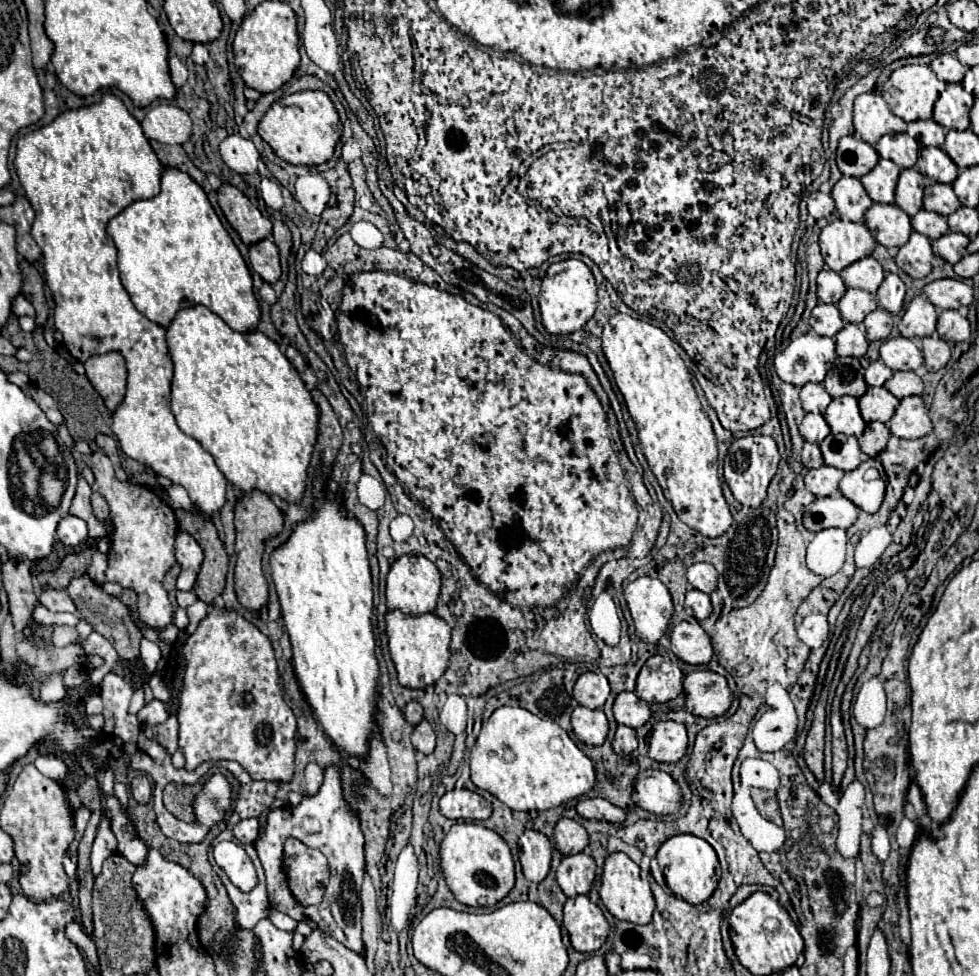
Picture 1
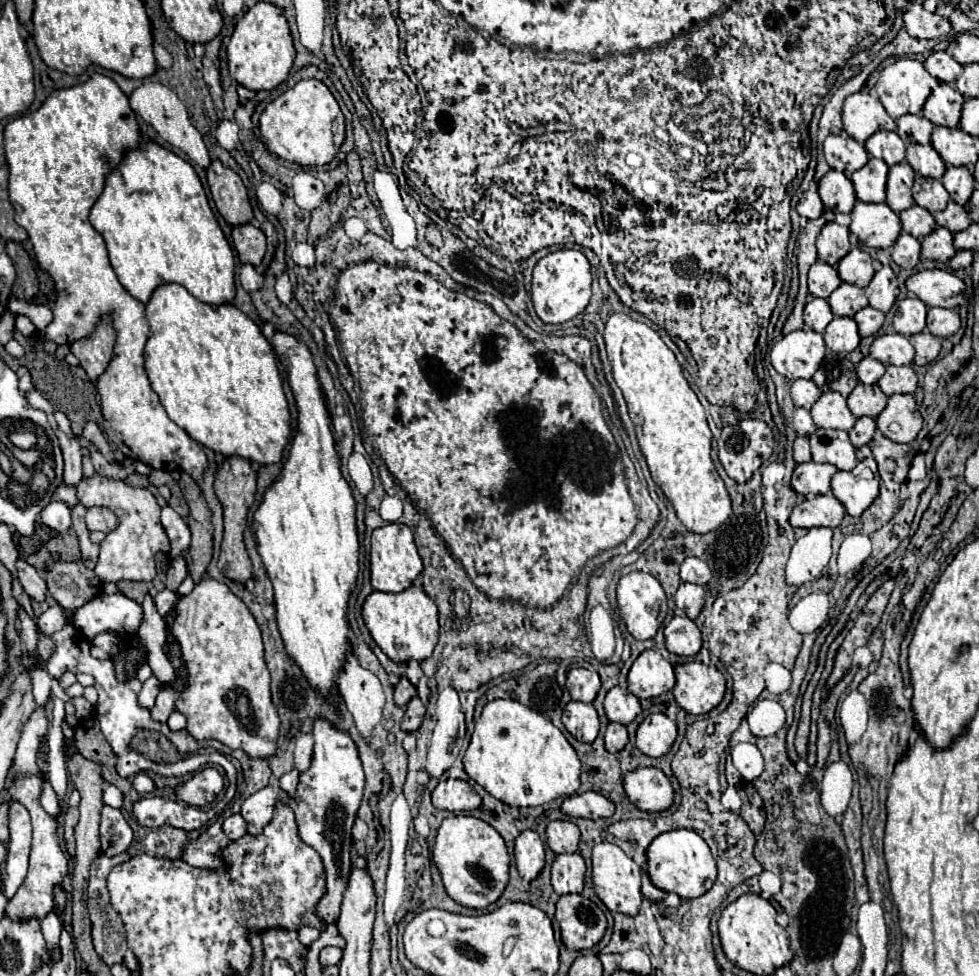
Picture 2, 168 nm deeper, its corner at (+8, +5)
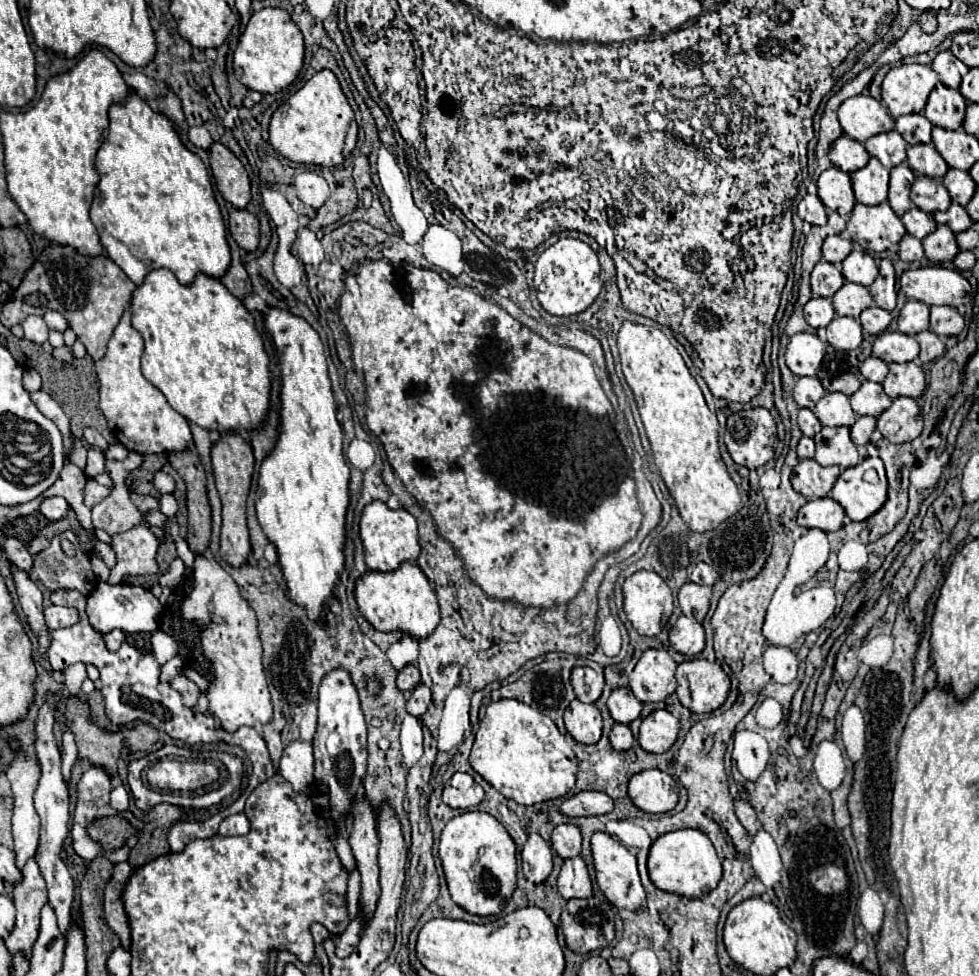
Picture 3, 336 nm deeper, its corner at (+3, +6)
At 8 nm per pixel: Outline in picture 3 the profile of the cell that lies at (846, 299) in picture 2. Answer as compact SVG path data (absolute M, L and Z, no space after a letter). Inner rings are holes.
M844 282L844 286L832 296L834 310L840 316L852 316L852 318L858 318L862 310L872 306L872 302L874 300L868 288L860 284L852 284L852 282Z

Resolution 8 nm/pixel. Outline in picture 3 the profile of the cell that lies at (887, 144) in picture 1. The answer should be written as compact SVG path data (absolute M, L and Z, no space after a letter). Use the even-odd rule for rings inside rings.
M890 130L890 132L884 132L884 134L876 134L876 136L868 138L864 146L886 168L894 168L894 166L898 166L898 164L902 164L906 160L908 144L896 130Z

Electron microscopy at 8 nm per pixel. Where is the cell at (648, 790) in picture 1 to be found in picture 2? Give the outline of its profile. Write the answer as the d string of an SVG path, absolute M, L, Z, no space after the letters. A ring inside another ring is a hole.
M641 767L625 773L623 787L629 801L641 811L659 813L671 807L673 787L669 777L655 767Z

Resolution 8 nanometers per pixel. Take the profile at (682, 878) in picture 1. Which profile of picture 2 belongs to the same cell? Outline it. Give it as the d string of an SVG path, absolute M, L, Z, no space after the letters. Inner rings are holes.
M675 829L661 833L647 847L647 873L651 877L651 883L661 891L677 893L683 899L695 899L713 887L717 865L701 835L689 829Z

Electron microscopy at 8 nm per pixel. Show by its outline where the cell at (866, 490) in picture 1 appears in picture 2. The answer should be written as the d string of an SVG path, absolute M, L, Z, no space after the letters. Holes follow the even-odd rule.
M863 459L858 462L855 469L853 471L837 471L835 475L833 475L833 481L831 481L831 491L833 491L833 495L843 503L843 507L845 507L845 511L851 515L851 517L859 517L875 499L877 499L877 495L879 495L879 477L877 477L877 473L875 476L873 474L872 479L867 479L863 473L863 470L867 467L867 459Z

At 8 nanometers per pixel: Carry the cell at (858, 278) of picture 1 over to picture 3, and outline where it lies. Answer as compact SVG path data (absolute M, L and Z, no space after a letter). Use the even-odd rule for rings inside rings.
M852 250L850 256L842 262L842 274L848 282L870 286L878 276L878 266L868 252Z

